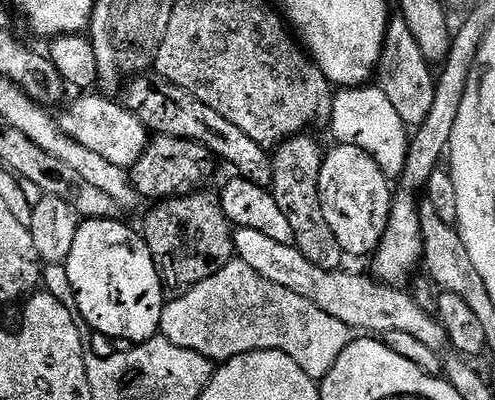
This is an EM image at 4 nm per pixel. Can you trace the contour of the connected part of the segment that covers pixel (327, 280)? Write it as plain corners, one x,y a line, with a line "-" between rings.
236,227
233,235
238,259
244,260
253,270
257,270
261,278
269,278
269,282
277,282
277,286
285,286
285,290
293,290
293,294
301,294
301,298
313,302
318,308
325,310
325,314
333,314
333,318
345,322
348,328
352,330
360,328
363,331
360,333
363,334
382,334
402,330
404,334
413,334
413,338
425,342
425,346
429,346
429,350
434,352
442,353
443,347
445,349
448,347
447,331
443,329
441,321
432,313
430,316
409,293
403,292
407,290
402,287
381,284
370,275
358,276
355,272
347,272
348,270
325,270
321,266
315,266
313,262
309,262
309,258
305,258
305,254
299,252
294,244
277,242
261,230

